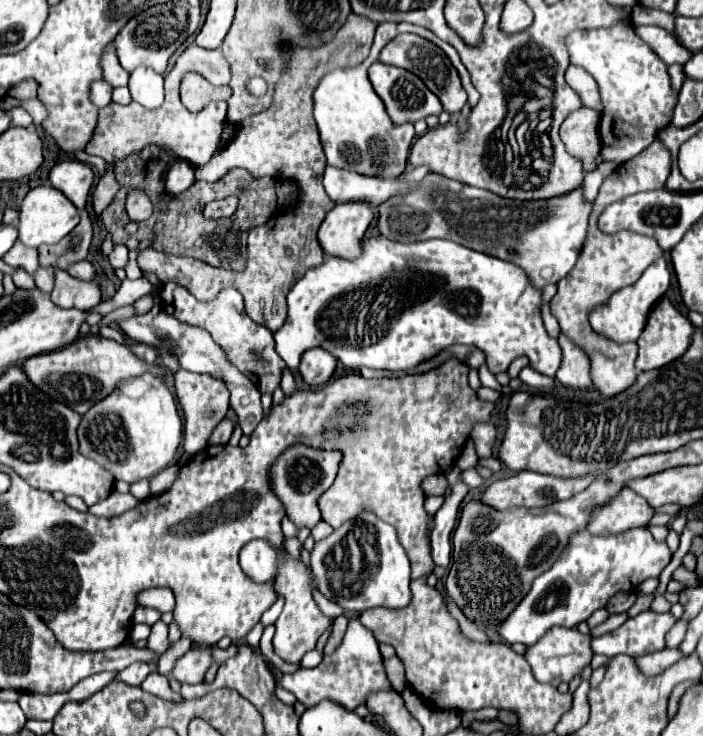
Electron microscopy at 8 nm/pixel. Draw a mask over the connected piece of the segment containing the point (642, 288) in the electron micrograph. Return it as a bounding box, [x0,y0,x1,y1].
[589,257,671,343]

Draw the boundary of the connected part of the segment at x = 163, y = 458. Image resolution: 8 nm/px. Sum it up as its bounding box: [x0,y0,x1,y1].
[77,373,183,483]

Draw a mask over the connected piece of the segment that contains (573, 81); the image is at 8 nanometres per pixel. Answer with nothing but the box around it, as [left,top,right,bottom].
[565,65,603,113]

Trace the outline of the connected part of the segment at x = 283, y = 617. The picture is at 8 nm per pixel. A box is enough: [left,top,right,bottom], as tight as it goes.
[239,539,331,663]

